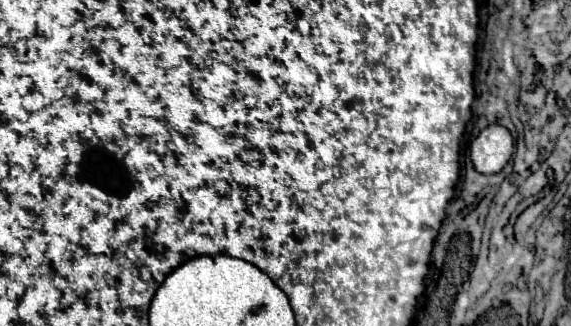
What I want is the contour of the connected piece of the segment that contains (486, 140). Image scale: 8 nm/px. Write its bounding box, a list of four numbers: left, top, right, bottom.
[471,125,513,173]

